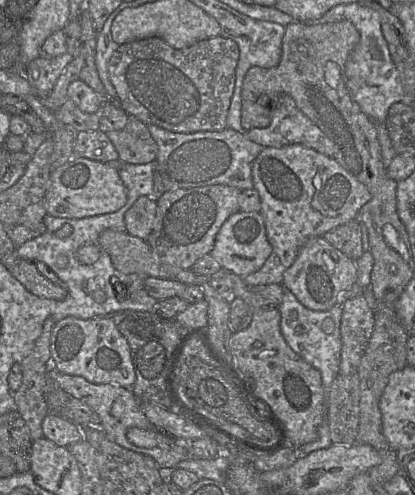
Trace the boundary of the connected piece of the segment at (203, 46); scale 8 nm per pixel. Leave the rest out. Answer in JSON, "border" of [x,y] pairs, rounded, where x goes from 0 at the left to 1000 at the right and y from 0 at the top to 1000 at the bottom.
{"border":[[[530,71],[422,99],[381,75],[294,89],[260,127],[265,162],[282,186],[292,216],[352,253],[376,253],[424,269],[533,265],[547,257],[547,232],[564,186],[566,141],[576,117],[571,89]]]}

